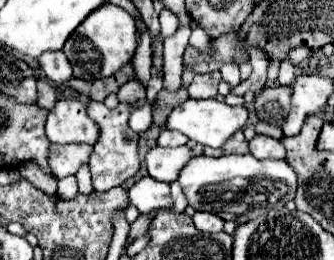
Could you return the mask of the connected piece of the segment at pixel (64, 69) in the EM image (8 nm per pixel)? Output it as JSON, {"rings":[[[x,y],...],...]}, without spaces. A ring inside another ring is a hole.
{"rings":[[[49,51],[49,53],[43,53],[39,57],[39,65],[41,65],[41,71],[53,81],[53,83],[65,83],[67,79],[71,79],[73,75],[73,69],[71,69],[71,63],[69,59],[65,57],[63,51]]]}

